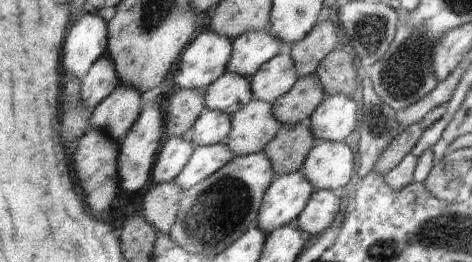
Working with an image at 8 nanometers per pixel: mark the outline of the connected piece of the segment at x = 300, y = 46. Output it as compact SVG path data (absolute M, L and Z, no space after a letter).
M327 19L317 24L306 39L286 49L294 63L297 78L316 74L320 61L340 44L342 42L332 22Z

